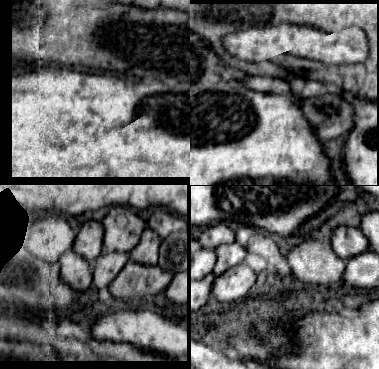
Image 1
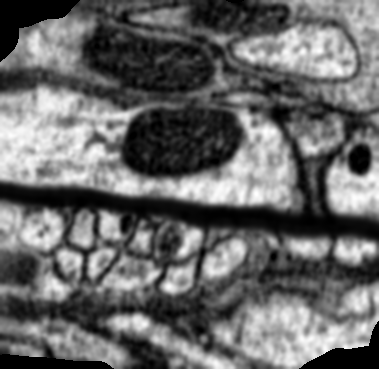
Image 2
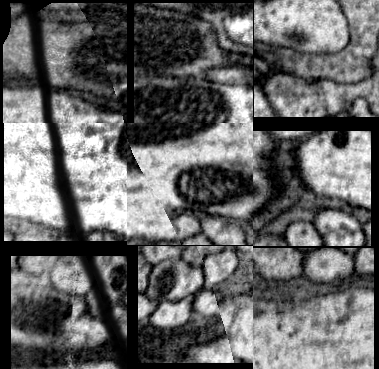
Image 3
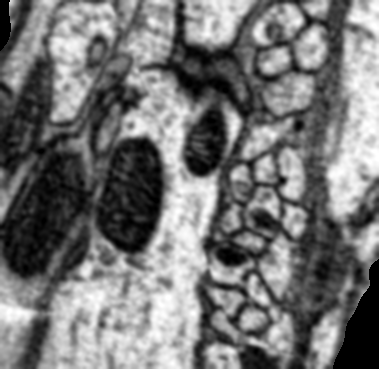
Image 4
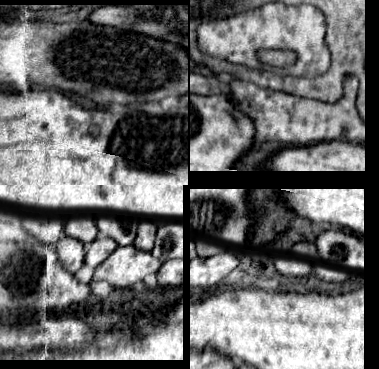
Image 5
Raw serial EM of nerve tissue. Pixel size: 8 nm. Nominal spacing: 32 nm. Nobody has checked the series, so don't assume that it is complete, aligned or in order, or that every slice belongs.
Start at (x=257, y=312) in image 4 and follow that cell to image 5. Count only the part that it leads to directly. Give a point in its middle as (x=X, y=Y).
(x=72, y=253)

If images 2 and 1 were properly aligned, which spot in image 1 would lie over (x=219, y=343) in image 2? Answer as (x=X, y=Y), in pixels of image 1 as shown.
(x=231, y=352)

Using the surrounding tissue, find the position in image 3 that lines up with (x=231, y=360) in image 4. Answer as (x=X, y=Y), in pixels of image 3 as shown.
(x=77, y=281)

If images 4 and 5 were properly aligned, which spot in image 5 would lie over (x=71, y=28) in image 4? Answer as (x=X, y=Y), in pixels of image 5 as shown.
(x=295, y=24)

